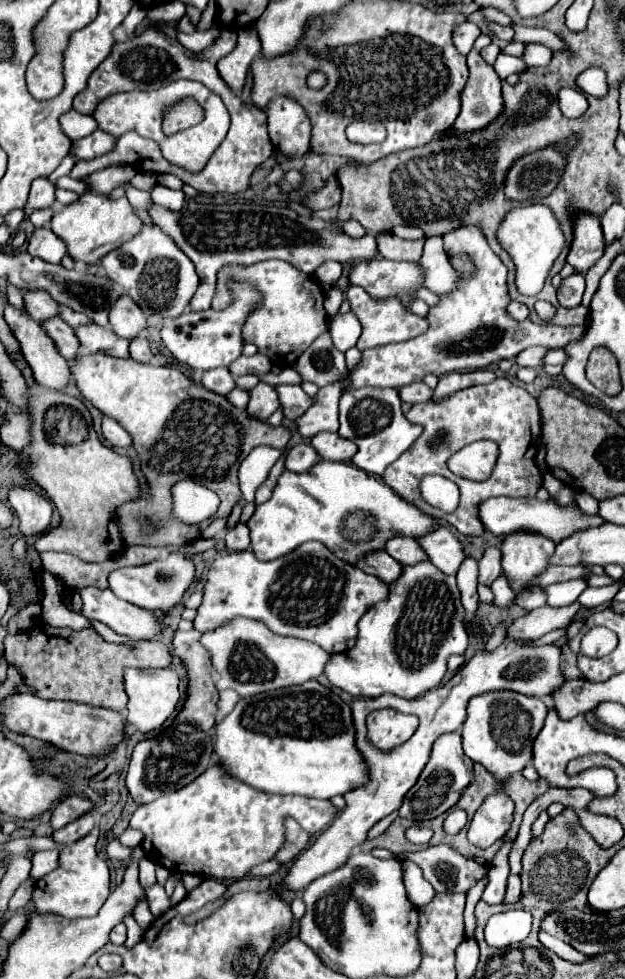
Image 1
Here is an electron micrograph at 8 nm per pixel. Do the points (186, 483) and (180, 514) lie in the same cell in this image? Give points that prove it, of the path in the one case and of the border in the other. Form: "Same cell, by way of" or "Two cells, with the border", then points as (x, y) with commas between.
Same cell, by way of (184, 499)

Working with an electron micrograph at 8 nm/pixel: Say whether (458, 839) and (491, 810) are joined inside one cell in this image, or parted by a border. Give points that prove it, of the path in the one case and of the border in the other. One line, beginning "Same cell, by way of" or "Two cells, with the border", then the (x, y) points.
Two cells, with the border (468, 825), (468, 839), (473, 846), (482, 849), (487, 849), (490, 848), (495, 842), (504, 839)

